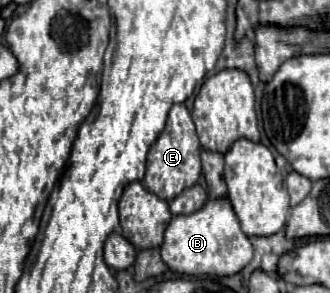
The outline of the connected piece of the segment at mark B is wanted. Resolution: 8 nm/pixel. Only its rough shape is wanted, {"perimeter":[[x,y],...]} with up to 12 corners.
{"perimeter":[[227,199],[169,221],[161,257],[231,277],[253,259]]}

